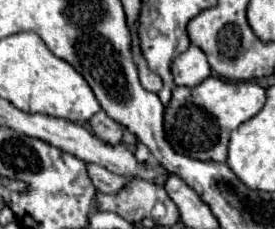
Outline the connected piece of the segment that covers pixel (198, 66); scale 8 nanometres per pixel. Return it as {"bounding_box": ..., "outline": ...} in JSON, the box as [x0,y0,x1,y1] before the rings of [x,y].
{"bounding_box":[173,45,211,87],"outline":[[[191,45],[185,53],[181,53],[173,61],[173,75],[175,75],[177,85],[195,87],[211,75],[211,67],[207,63],[205,53],[201,49],[197,49],[195,45]]]}

